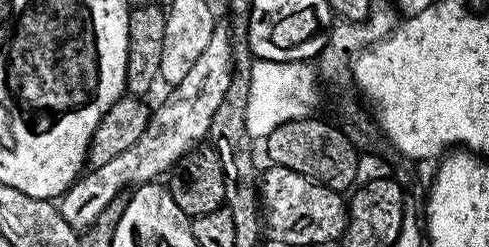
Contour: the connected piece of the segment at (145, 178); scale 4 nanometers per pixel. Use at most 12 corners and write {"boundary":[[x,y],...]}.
{"boundary":[[232,31],[211,40],[139,139],[61,194],[84,231],[111,199],[168,174],[210,136],[233,77]]}

